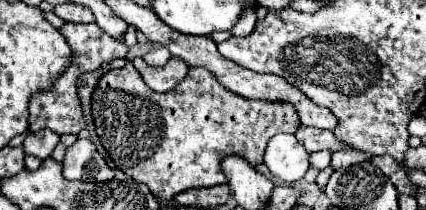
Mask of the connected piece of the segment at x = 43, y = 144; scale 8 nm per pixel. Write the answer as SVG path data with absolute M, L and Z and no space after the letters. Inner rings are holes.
M40 130L40 132L30 132L22 146L24 146L26 154L36 156L40 160L46 160L58 142L60 142L58 134L54 134L52 130Z

